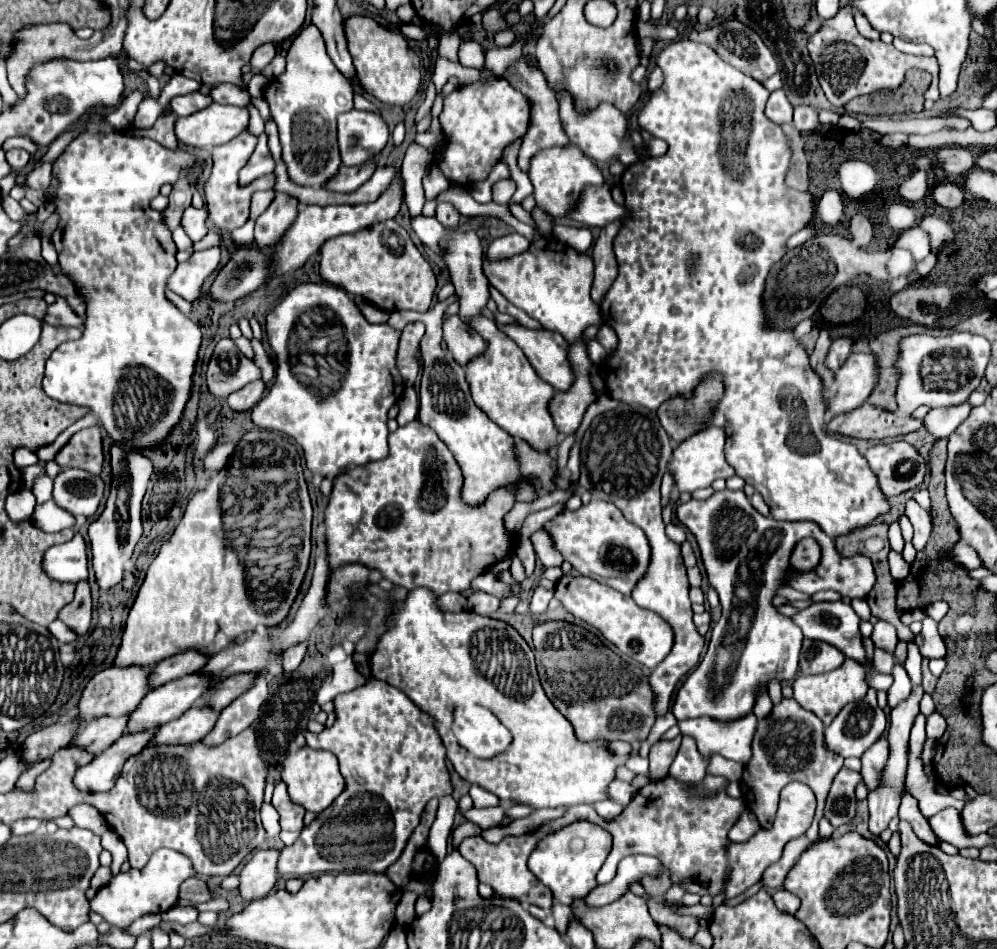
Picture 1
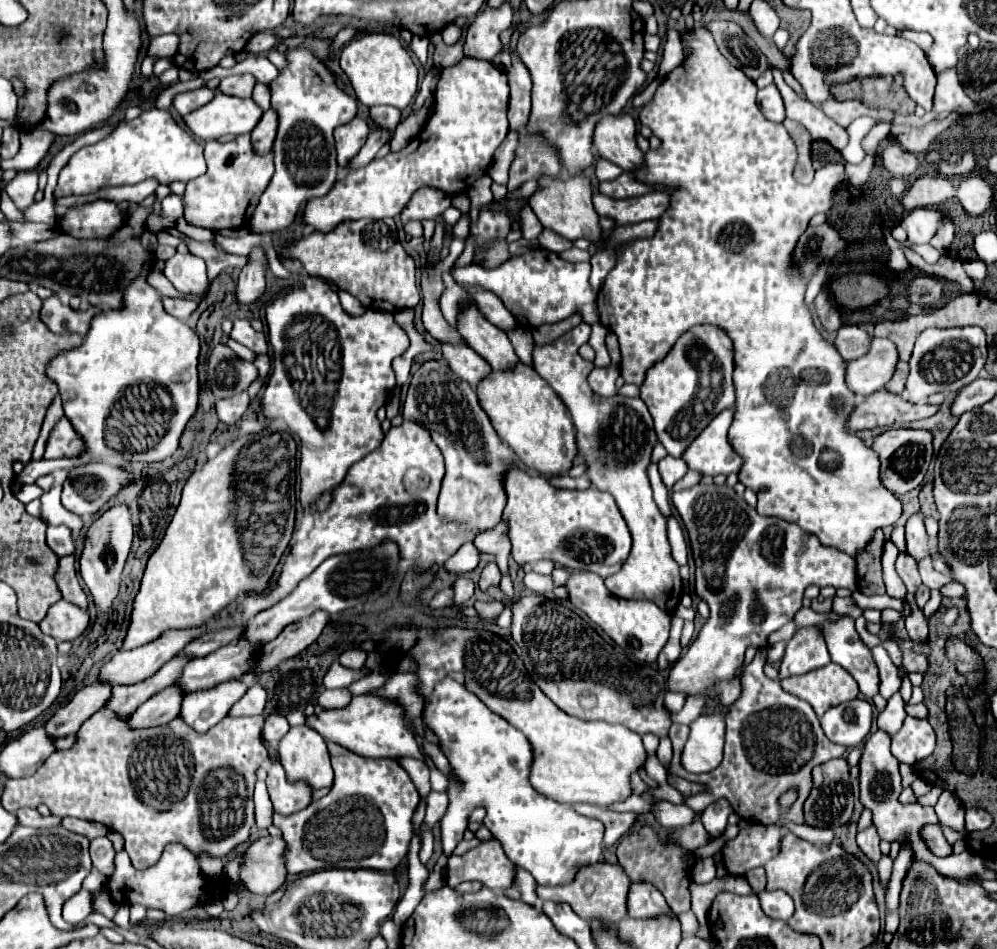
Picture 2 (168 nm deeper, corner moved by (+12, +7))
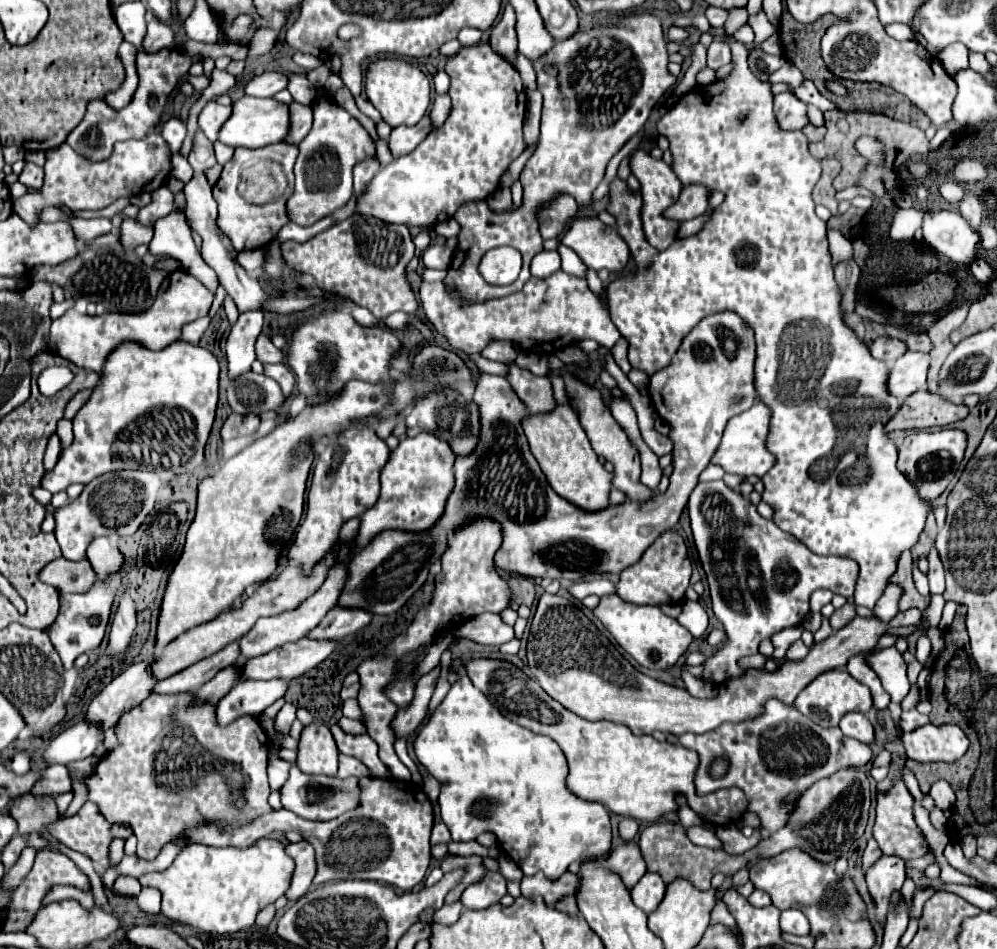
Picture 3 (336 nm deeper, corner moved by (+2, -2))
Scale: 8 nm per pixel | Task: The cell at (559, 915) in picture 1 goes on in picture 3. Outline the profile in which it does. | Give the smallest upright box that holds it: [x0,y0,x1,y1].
[500,856,522,880]

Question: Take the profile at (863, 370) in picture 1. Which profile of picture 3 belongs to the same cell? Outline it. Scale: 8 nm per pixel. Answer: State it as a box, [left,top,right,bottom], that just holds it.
[890,352,930,398]

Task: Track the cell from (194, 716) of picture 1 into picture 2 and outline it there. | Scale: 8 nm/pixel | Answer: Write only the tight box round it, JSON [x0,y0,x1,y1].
[178,681,248,733]

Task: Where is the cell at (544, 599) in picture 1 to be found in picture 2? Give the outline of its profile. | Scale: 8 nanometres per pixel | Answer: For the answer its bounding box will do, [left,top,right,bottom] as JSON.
[524,571,554,595]

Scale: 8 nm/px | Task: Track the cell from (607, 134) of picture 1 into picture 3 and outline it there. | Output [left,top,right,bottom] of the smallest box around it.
[632,150,682,250]

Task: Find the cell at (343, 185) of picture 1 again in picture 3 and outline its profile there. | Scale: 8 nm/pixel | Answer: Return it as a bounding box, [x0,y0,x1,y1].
[388,114,434,158]

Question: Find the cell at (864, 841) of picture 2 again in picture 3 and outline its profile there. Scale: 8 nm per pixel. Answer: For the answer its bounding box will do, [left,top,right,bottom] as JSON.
[866,856,904,924]

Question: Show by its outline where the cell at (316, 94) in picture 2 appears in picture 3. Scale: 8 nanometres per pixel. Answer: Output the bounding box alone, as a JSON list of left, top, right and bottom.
[288,96,376,226]

